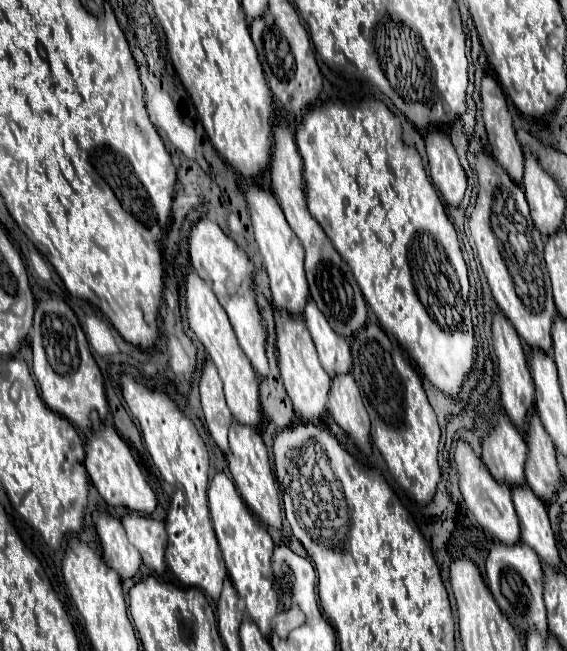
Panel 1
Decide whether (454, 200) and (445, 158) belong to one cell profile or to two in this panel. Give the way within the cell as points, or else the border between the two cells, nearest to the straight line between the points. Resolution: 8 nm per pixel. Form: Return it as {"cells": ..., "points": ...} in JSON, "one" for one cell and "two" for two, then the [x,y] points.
{"cells":"one","points":[[445,179]]}

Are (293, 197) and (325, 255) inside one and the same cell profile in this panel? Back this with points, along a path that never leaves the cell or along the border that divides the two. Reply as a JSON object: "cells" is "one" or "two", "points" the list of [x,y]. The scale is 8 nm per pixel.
{"cells":"one","points":[[325,249]]}

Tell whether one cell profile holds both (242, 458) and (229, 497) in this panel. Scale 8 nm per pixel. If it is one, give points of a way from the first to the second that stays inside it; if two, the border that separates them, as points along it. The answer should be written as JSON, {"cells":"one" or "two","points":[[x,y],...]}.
{"cells":"two","points":[[227,472],[232,481],[234,481],[241,498],[250,508],[250,511],[267,526]]}

